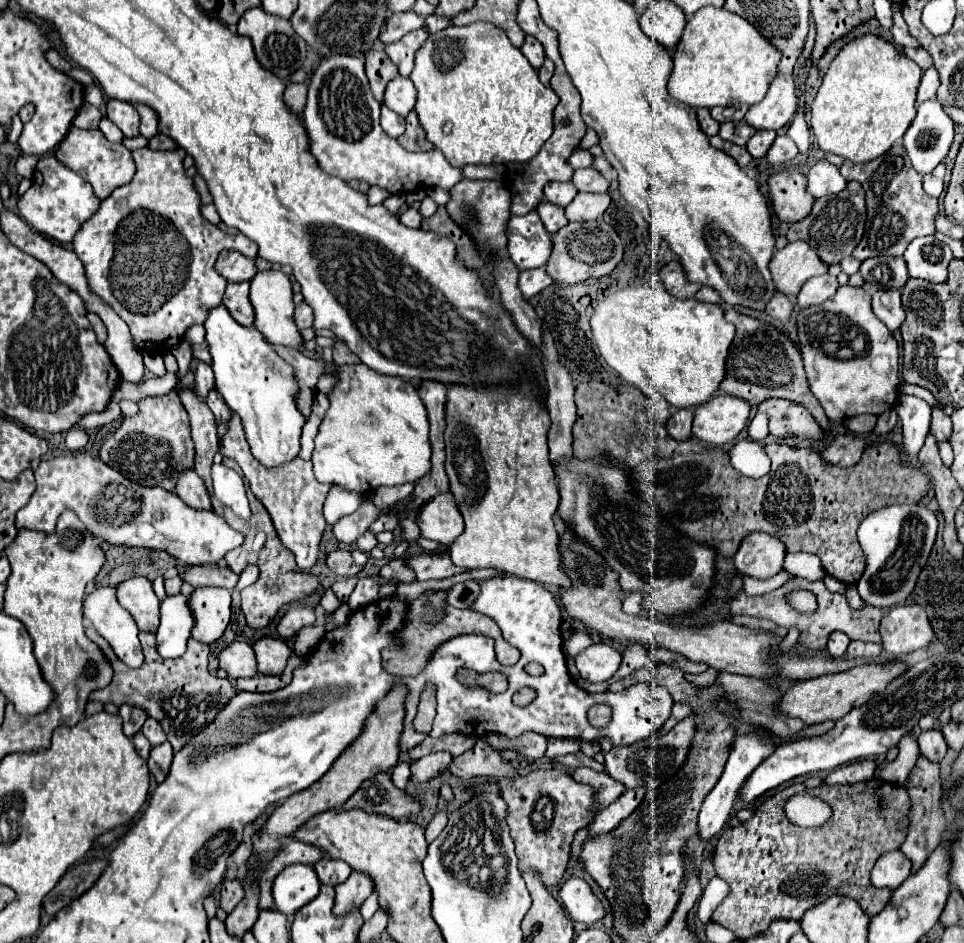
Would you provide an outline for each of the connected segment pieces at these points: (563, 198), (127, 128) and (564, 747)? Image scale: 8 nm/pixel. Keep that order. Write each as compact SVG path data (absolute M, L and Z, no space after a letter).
M550 182L544 186L544 198L562 208L568 206L576 194L578 190L574 188L572 182Z
M108 100L106 102L106 116L124 132L124 136L132 138L138 136L138 126L140 126L140 116L136 108L130 102L122 100Z
M547 738L548 748L546 751L546 756L550 760L554 760L558 756L575 754L580 750L580 743L578 740L568 740L568 739L557 739L557 738Z

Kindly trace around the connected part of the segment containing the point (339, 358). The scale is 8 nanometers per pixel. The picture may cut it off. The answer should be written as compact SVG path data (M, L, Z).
M336 340L336 342L334 342L332 350L333 362L337 366L358 362L358 356L354 356L354 352L350 352L350 350L346 348L346 344L344 344L344 342L340 342L340 340Z

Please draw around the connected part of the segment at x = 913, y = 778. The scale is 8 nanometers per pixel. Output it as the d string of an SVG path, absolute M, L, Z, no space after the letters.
M922 754L916 760L916 766L912 768L908 780L906 780L906 790L910 794L912 806L910 806L910 828L906 834L906 840L900 846L900 852L906 854L912 860L912 870L918 870L930 852L942 842L942 834L946 830L946 816L942 810L942 778L940 778L940 766L926 760Z

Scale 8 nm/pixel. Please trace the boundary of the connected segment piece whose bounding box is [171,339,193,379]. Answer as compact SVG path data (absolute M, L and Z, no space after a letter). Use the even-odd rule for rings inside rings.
M183 339L172 349L171 353L174 355L178 363L178 378L182 379L185 375L185 371L188 371L190 361L193 359L192 345Z

